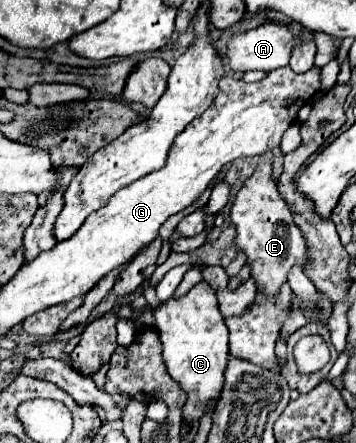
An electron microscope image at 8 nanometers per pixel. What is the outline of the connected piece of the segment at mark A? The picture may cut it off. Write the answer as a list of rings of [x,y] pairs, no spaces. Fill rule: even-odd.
[[[263,24],[259,28],[253,30],[245,30],[239,34],[233,34],[227,42],[227,52],[225,52],[225,60],[229,64],[229,68],[233,72],[245,74],[249,70],[275,70],[279,66],[289,64],[289,56],[291,56],[291,48],[295,46],[295,40],[289,34],[287,26],[275,26],[275,24]]]

